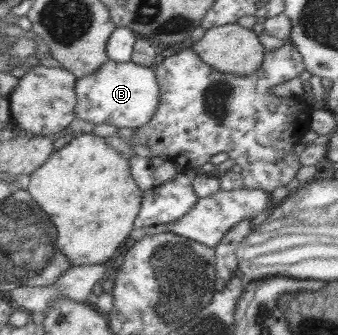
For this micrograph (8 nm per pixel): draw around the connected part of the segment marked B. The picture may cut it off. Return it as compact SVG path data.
M108 61L92 74L82 75L75 81L78 104L74 114L92 124L111 124L119 128L145 125L159 105L160 89L153 68L134 62Z

